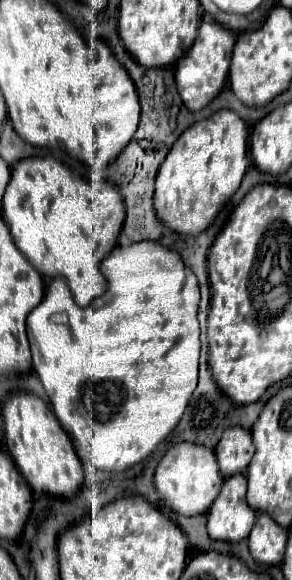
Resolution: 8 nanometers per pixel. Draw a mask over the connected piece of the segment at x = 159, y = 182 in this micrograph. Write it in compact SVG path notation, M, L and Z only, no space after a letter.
M222 109L212 117L190 125L176 139L176 145L172 145L156 177L154 209L160 223L182 235L200 235L206 231L220 209L238 191L242 177L250 167L248 137L246 123L230 109Z

